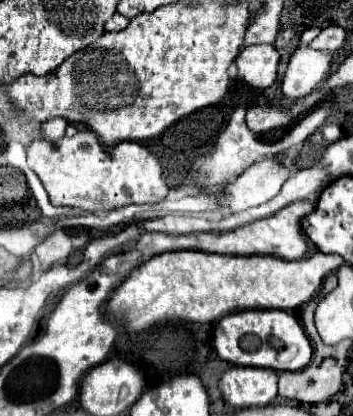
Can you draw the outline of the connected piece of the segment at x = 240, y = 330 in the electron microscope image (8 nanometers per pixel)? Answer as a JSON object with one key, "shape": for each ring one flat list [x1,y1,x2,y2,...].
{"shape":[[253,309,253,311,237,311,231,315,225,315,217,323,217,329,215,329,215,349,223,361,229,361,233,365,267,367,273,371,301,371,309,365,311,355,313,355,311,343,303,327,299,325,297,317,287,311,279,311,279,309]]}

